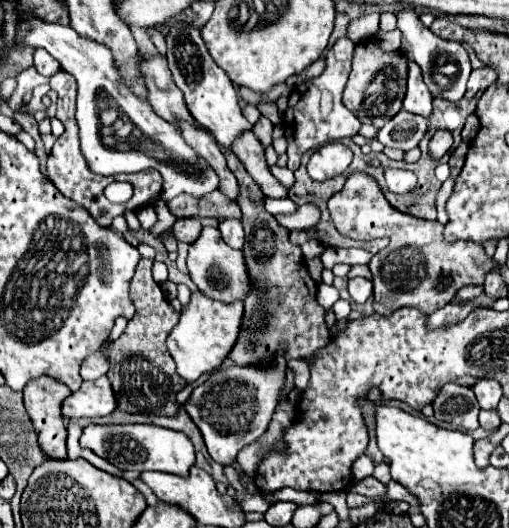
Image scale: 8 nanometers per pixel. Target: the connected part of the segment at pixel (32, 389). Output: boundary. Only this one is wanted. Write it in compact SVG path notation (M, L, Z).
M36 377L30 379L24 387L24 407L34 421L38 431L38 441L48 457L64 459L66 457L66 427L62 421L60 405L70 389L54 377Z

